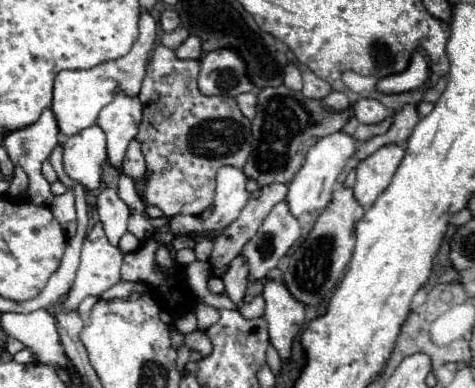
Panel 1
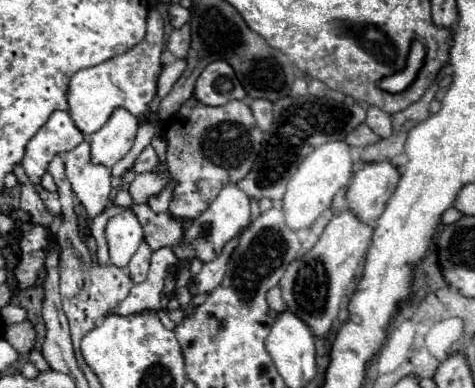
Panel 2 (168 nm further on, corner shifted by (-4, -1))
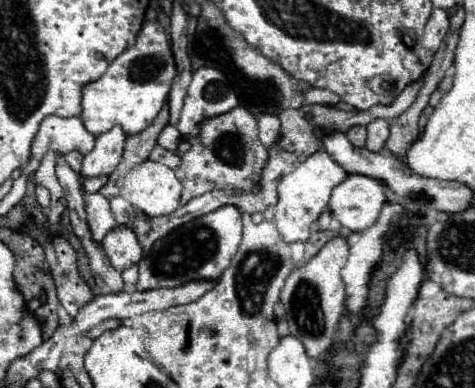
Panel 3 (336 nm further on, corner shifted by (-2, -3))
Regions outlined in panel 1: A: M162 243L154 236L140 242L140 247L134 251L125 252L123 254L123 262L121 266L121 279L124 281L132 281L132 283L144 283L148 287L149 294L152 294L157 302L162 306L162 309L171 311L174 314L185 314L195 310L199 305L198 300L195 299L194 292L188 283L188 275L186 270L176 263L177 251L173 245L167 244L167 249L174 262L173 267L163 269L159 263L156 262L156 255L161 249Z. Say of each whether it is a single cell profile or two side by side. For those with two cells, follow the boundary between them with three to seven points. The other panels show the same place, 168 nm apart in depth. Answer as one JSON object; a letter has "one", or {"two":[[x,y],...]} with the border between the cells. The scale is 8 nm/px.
{"A":"one"}

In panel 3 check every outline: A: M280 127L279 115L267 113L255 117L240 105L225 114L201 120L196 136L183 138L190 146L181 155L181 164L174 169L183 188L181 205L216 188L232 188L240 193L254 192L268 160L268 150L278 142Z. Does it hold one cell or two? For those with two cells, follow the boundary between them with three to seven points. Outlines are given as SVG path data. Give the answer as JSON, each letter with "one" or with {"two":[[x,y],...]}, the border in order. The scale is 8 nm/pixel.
{"A":{"two":[[257,117],[258,139],[268,149]]}}

